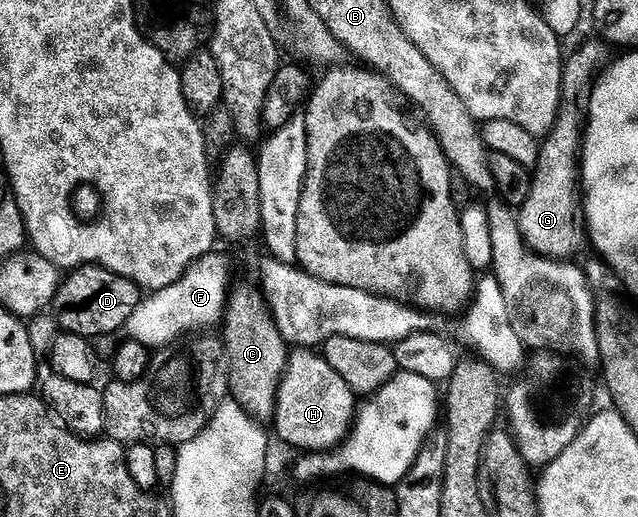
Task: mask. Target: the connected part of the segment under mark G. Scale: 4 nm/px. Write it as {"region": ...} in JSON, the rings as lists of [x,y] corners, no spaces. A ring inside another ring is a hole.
{"region":[[[578,86],[561,87],[560,105],[554,127],[541,139],[538,162],[531,177],[531,190],[517,215],[523,240],[545,258],[570,260],[582,250],[588,234],[580,217],[580,159],[584,137],[584,90]]]}

